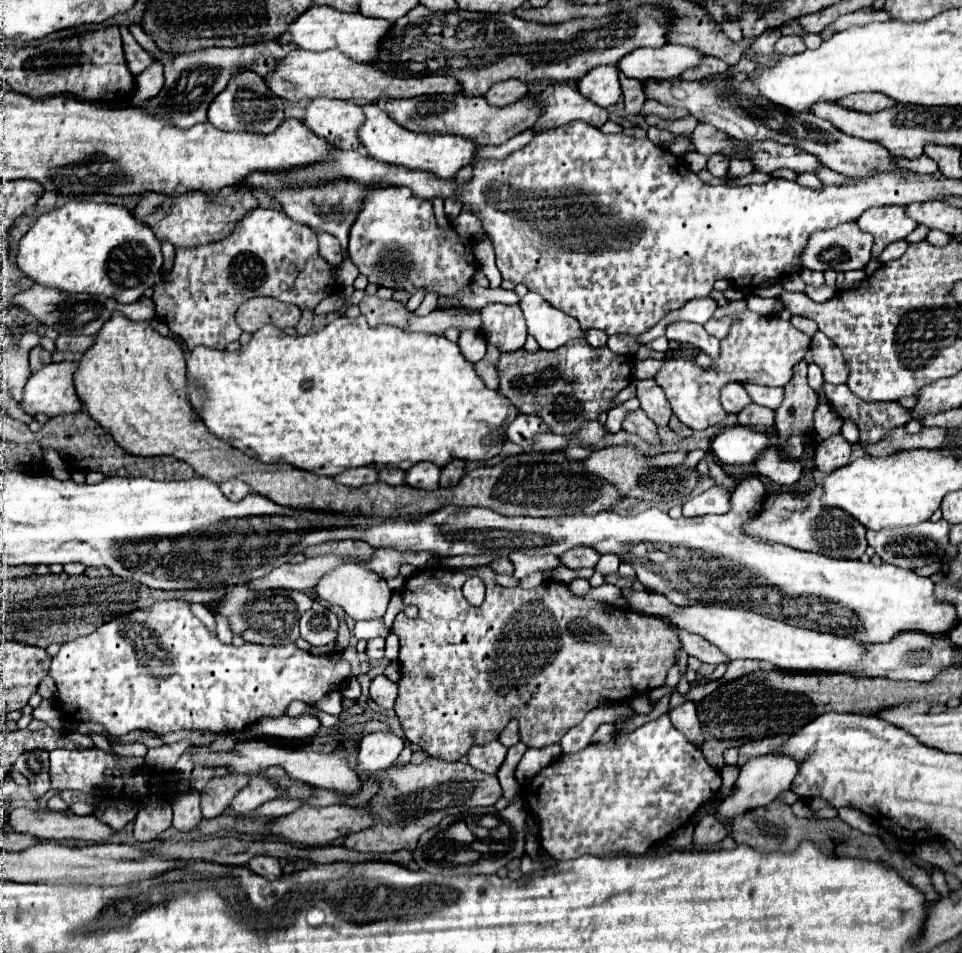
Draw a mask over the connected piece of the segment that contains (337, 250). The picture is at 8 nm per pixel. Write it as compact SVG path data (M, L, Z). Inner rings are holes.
M318 233L318 245L320 245L320 255L322 255L328 263L340 265L340 263L346 259L340 241L338 241L334 235L330 235L330 233Z

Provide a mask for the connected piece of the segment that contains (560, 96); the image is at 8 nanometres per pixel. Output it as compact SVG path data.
M550 85L540 95L536 95L536 99L542 103L542 109L544 109L542 117L534 125L536 133L546 131L546 129L554 129L573 121L583 121L596 128L602 127L608 121L608 111L606 109L602 109L602 107L600 109L594 109L598 105L594 105L592 101L588 101L586 97L582 97L580 91L578 89L572 89L570 85Z

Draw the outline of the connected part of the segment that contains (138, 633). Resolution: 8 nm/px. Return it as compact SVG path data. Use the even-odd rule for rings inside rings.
M158 601L146 609L136 609L134 613L128 613L126 617L116 617L114 621L98 627L94 633L86 635L86 637L78 637L74 641L66 641L62 643L60 653L52 659L52 667L50 667L50 677L56 681L58 687L58 701L62 711L78 721L94 721L94 723L102 723L110 735L120 737L126 735L130 731L136 729L144 729L144 731L154 731L158 735L166 735L172 731L180 731L180 729L198 729L198 731L212 731L212 733L232 733L232 731L242 731L244 727L248 727L250 723L262 719L262 717L280 717L284 715L286 707L290 701L298 699L304 703L316 703L320 701L326 693L334 691L340 687L340 683L344 679L350 677L350 665L346 663L346 659L342 655L338 655L338 661L334 661L328 655L312 655L308 651L298 649L294 643L288 645L254 645L254 643L244 643L242 647L234 647L234 645L224 645L218 641L218 637L212 637L208 633L208 629L204 627L204 623L190 611L190 605L186 601Z

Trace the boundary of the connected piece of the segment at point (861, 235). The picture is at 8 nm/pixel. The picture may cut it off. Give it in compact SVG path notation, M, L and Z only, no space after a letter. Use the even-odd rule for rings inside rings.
M848 221L848 223L840 223L832 229L820 229L814 231L804 247L804 251L800 253L798 259L798 269L810 269L810 271L828 271L834 269L838 273L844 271L852 271L852 269L864 269L870 261L870 251L872 251L872 237L870 233L860 231L860 227L856 225L856 221Z

